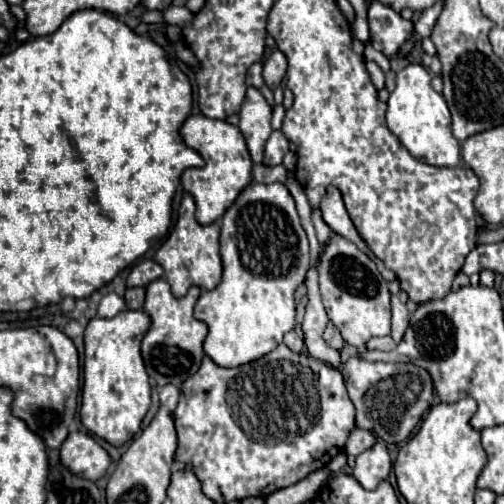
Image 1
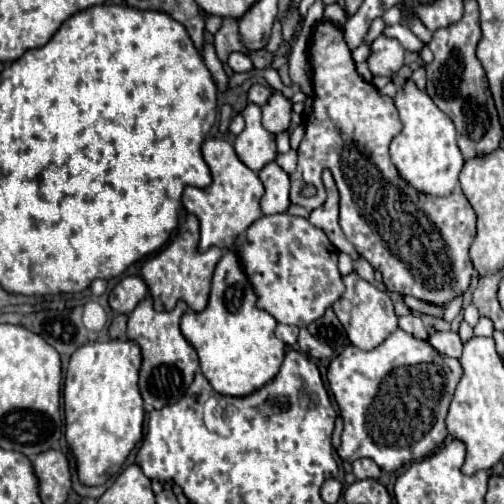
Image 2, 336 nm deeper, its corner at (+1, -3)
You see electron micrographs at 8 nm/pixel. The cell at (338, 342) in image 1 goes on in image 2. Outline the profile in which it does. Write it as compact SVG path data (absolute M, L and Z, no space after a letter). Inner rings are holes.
M328 308L326 314L324 314L320 320L312 322L312 324L308 326L308 330L310 330L310 334L312 334L316 340L332 346L332 348L336 350L336 354L340 354L340 352L350 344L346 332L344 332L344 328L342 328L342 324L340 324L340 320L336 318L336 314L334 314L332 308Z

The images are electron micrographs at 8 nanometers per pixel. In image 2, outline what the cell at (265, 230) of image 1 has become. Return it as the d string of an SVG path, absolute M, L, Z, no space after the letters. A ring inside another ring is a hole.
M236 246L230 248L218 262L212 278L208 306L202 312L188 310L180 328L186 340L196 348L200 370L212 388L226 396L246 396L276 376L284 360L286 344L274 336L276 318L256 306L254 292Z

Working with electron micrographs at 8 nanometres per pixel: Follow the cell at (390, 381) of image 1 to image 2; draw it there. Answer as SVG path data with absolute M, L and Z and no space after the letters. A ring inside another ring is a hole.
M400 328L374 350L346 346L328 366L330 390L344 420L338 456L348 462L366 456L386 472L424 458L448 436L444 418L460 376L456 358L440 356L428 342Z

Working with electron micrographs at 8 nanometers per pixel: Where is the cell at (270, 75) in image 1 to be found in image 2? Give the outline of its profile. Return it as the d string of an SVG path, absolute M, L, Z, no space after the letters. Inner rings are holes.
M272 92L268 102L262 106L262 124L268 132L278 134L290 128L290 114L292 114L290 100L284 98L280 92Z

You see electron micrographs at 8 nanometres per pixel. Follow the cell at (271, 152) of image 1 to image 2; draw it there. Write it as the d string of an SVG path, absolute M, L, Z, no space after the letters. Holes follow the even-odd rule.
M268 162L258 172L258 178L262 180L262 184L266 188L266 192L260 200L262 214L284 212L290 206L290 200L288 200L288 190L290 190L288 174L276 162Z

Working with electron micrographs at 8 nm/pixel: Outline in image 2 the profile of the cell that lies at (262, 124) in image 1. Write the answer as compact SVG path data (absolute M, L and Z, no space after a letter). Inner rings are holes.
M248 104L244 108L246 128L236 136L234 150L238 158L254 172L260 172L276 158L276 136L262 126L262 108Z

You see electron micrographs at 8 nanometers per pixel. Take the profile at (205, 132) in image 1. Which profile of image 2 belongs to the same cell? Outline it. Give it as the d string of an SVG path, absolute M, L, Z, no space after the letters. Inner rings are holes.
M222 138L204 140L202 156L210 168L212 184L208 188L186 186L182 202L184 208L196 214L200 222L200 250L208 250L210 246L228 250L248 230L248 226L262 216L260 196L264 194L264 186L260 184L258 174L252 172L244 162L240 162L228 140Z

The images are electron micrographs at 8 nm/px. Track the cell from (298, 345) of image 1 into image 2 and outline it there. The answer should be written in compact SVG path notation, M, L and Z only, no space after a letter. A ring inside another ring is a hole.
M278 324L276 326L276 336L288 346L296 346L296 342L298 342L298 328L296 326L288 326L288 324Z

